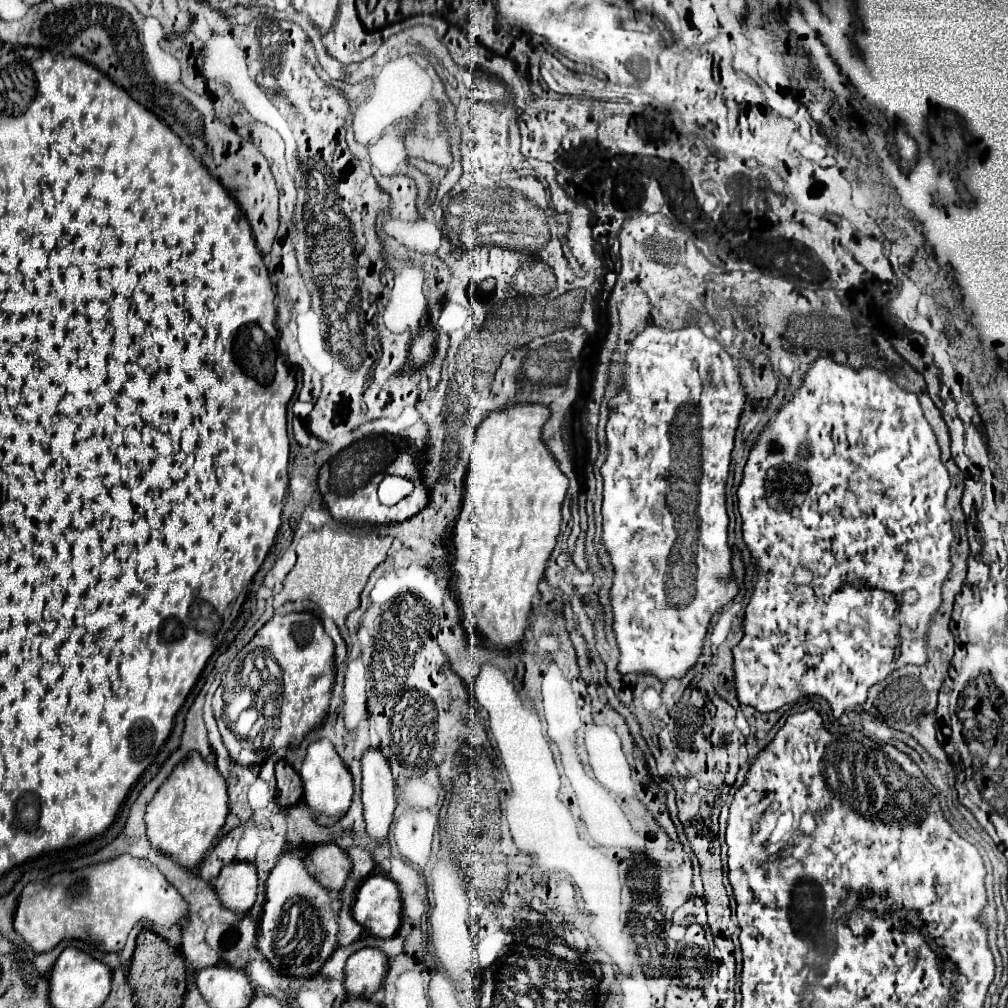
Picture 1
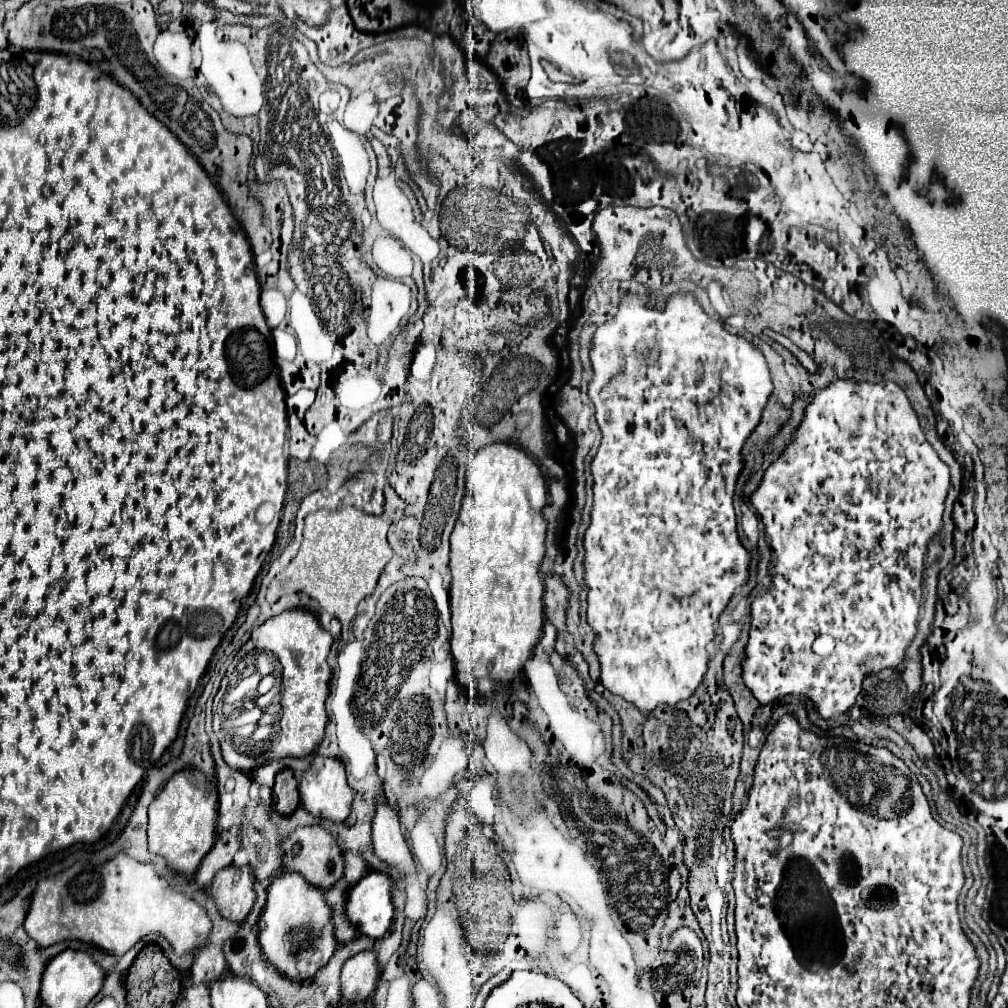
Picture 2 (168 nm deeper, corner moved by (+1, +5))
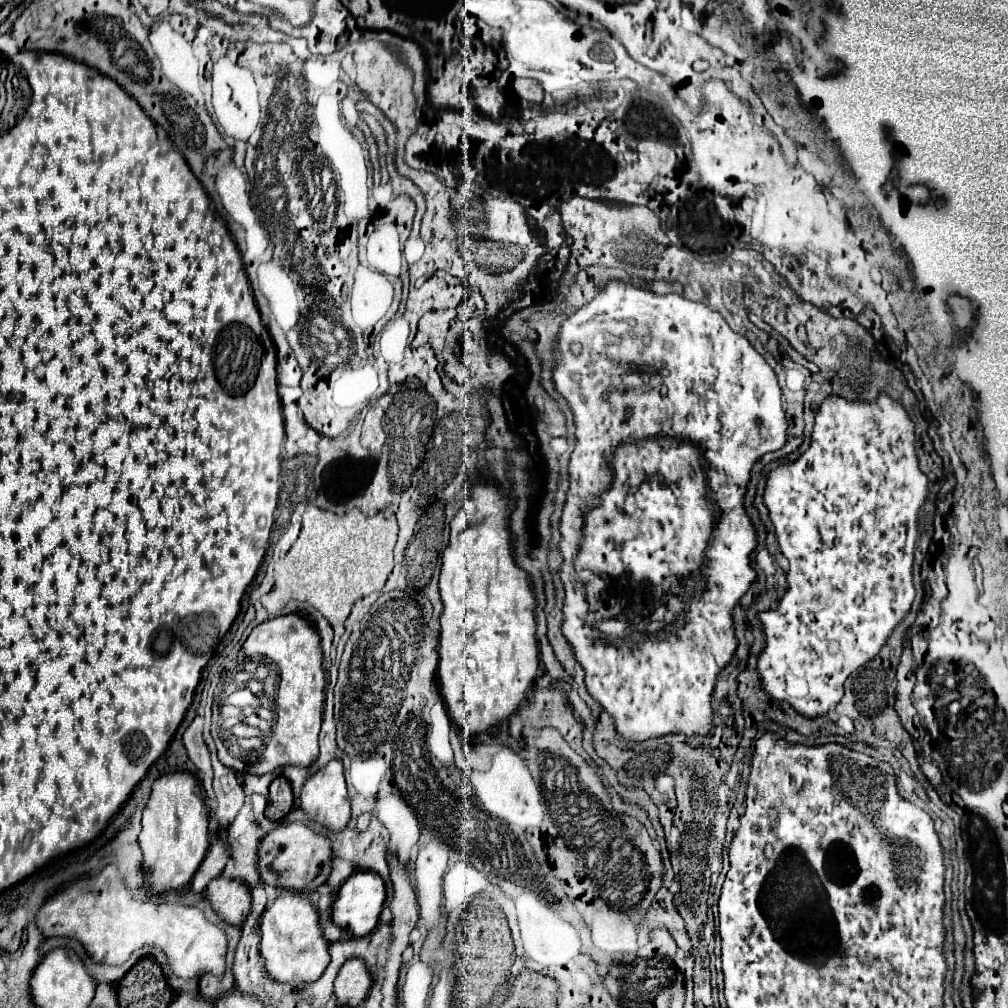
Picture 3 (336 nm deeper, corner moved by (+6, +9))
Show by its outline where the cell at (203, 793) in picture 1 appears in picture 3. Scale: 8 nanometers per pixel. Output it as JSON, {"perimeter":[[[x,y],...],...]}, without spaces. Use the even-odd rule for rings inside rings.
{"perimeter":[[[178,771],[164,775],[152,783],[152,793],[142,815],[142,831],[138,843],[144,853],[144,875],[150,893],[178,889],[190,883],[208,851],[208,807],[200,783],[194,775]]]}

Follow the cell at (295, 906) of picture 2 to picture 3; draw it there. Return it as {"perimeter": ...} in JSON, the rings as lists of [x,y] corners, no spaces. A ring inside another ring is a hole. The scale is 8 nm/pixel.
{"perimeter":[[[282,889],[276,901],[268,905],[262,913],[260,935],[260,953],[264,957],[266,971],[280,983],[290,983],[292,987],[300,983],[310,983],[312,979],[318,979],[330,963],[328,941],[322,935],[318,909],[302,893]]]}

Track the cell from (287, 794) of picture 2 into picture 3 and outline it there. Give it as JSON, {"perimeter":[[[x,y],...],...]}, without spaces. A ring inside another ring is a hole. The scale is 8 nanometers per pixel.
{"perimeter":[[[276,777],[270,785],[270,795],[268,795],[268,807],[266,807],[266,817],[272,821],[284,819],[284,815],[292,809],[294,805],[294,793],[286,777]]]}

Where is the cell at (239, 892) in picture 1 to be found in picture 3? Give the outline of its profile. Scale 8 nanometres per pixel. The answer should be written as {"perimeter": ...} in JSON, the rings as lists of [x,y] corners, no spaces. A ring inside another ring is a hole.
{"perimeter":[[[224,875],[212,879],[206,889],[206,897],[212,909],[232,925],[240,925],[250,913],[250,887],[240,879],[228,879]]]}

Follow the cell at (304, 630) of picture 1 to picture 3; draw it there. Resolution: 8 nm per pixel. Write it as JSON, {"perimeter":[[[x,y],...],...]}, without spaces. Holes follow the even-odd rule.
{"perimeter":[[[296,613],[280,615],[274,619],[268,619],[252,629],[248,639],[244,641],[242,651],[250,657],[262,655],[274,661],[280,669],[280,687],[278,687],[278,709],[275,728],[272,731],[270,741],[266,743],[264,751],[258,755],[254,763],[246,759],[246,751],[240,745],[242,741],[226,741],[222,735],[212,731],[212,739],[218,749],[218,759],[224,767],[230,767],[240,773],[254,773],[264,775],[268,771],[274,771],[282,765],[302,765],[308,767],[318,757],[318,735],[322,725],[322,709],[324,709],[324,687],[326,687],[326,675],[322,667],[322,647],[320,647],[320,635],[312,627],[310,621]]]}

